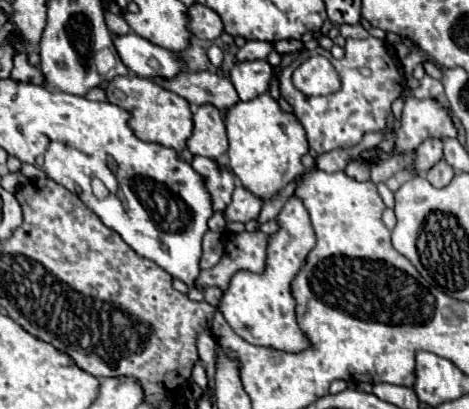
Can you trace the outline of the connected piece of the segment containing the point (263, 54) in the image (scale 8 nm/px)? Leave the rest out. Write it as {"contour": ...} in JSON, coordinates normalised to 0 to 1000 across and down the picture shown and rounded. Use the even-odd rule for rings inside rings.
{"contour":[[[531,98],[518,117],[510,117],[505,147],[548,147],[548,142],[569,142],[578,122],[582,122],[582,108],[565,108],[565,103],[552,103],[552,98]]]}

